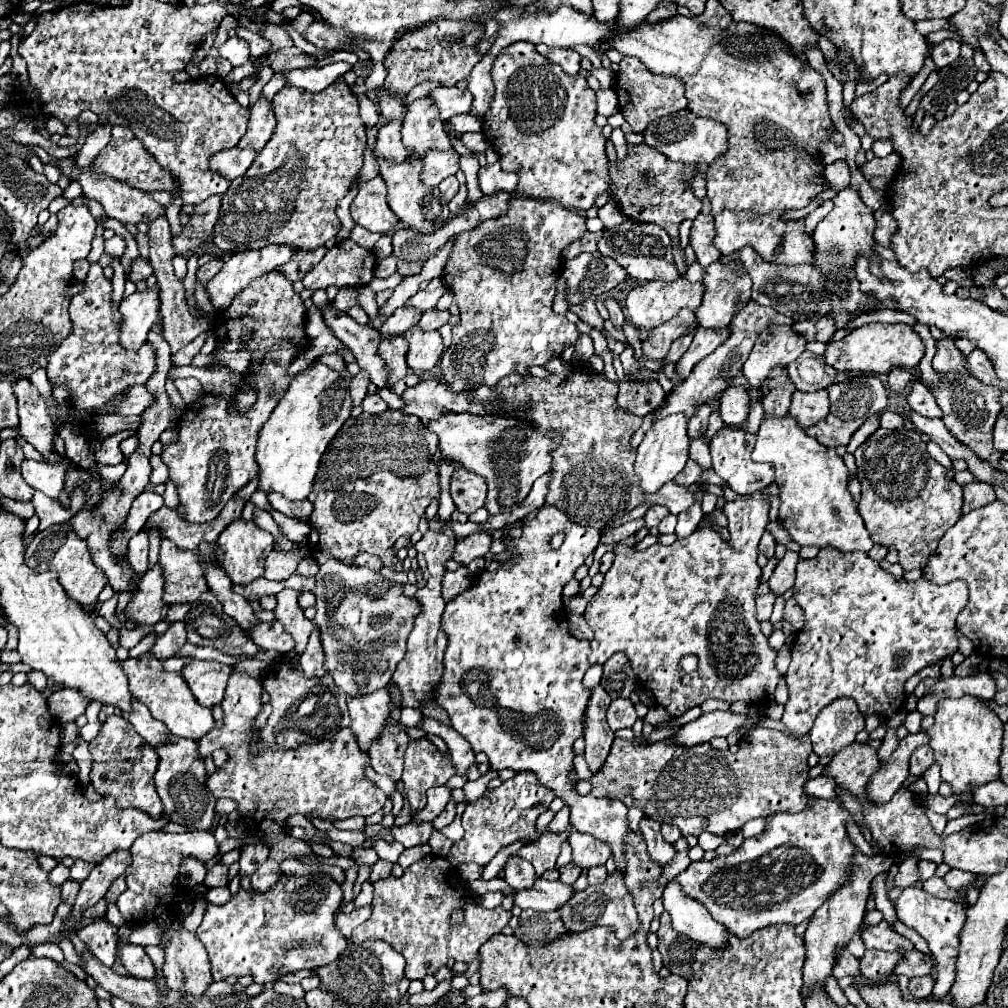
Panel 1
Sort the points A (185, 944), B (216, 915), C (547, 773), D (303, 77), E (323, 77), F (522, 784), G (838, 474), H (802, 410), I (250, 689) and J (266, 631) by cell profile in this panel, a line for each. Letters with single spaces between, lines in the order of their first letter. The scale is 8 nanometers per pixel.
A
B
C
D E
F
G
H
I
J

